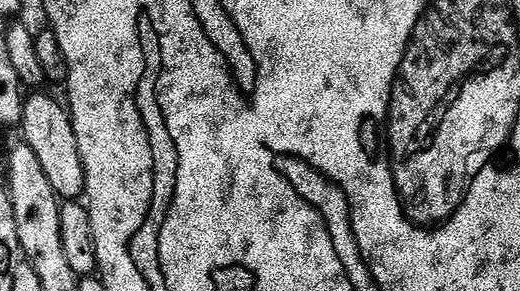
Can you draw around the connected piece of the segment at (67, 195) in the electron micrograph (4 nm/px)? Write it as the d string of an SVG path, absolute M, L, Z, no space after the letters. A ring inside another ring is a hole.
M31 93L24 98L21 138L29 145L29 149L33 149L49 185L53 185L53 193L63 201L82 200L87 190L87 178L77 145L77 133L73 129L71 112L53 96L43 94L47 93Z

